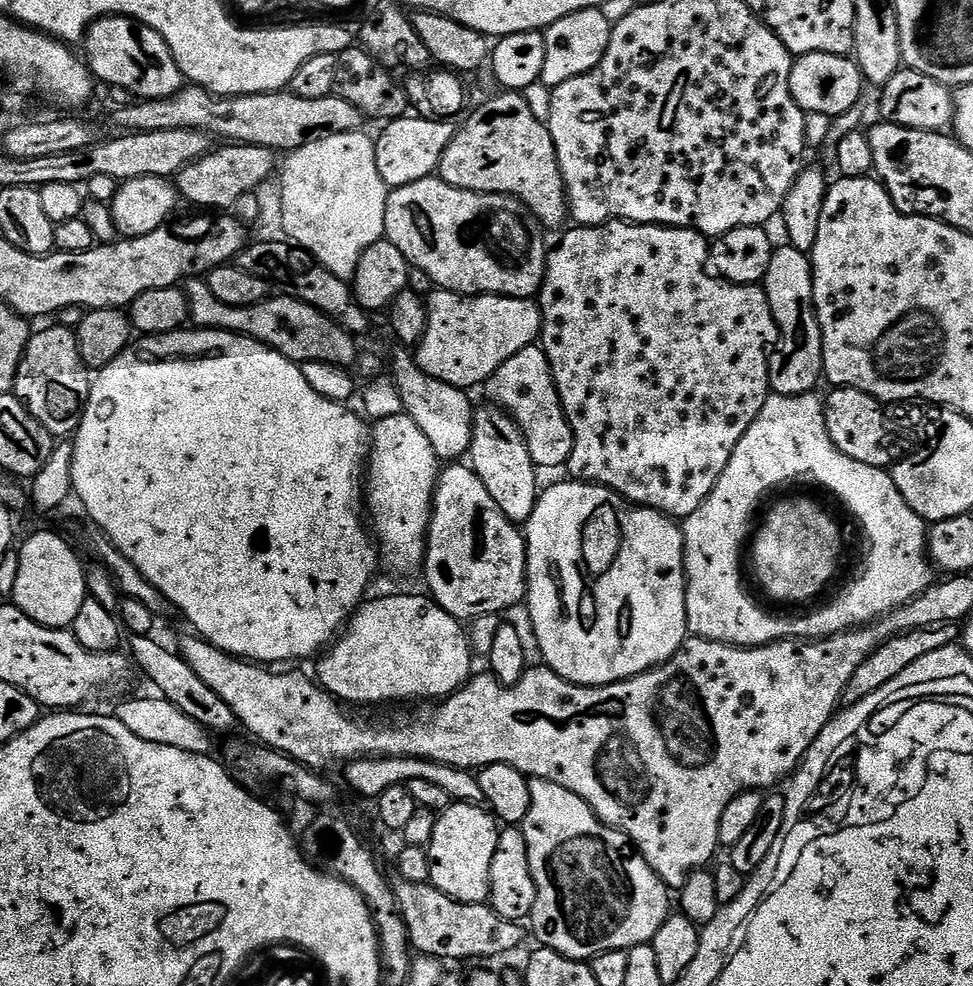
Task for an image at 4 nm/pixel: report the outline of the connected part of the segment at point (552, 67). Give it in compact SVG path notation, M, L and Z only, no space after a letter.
M583 8L566 18L558 18L558 22L543 29L546 63L542 66L539 83L545 84L545 89L551 90L562 86L562 82L570 82L570 78L578 78L594 70L598 62L602 62L602 54L606 54L606 46L610 46L612 25L600 8Z

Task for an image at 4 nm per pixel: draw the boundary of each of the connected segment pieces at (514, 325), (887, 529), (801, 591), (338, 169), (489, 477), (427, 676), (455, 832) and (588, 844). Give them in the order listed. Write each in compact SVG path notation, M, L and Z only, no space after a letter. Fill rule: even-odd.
M433 291L427 297L428 321L414 355L418 366L430 374L430 378L438 378L438 382L446 382L455 388L472 390L475 384L487 385L488 380L518 350L533 347L540 334L540 306L535 299L515 300L509 296L461 296L459 292Z
M815 391L801 396L769 395L758 418L754 418L750 430L742 434L742 442L734 446L734 454L730 454L730 462L726 462L726 470L722 470L722 478L718 478L714 490L710 490L706 502L702 502L702 506L698 506L694 514L683 517L686 622L692 636L710 642L722 642L735 648L757 648L763 644L773 644L776 640L803 637L804 628L831 629L832 620L856 619L852 621L867 622L910 602L915 596L921 596L933 584L934 568L927 553L926 521L904 501L898 486L892 480L891 471L866 466L866 462L854 462L854 458L846 458L846 454L842 454L842 450L838 450L838 446L830 442L824 418L824 400L816 395ZM791 480L809 480L810 483L833 492L848 507L849 514L860 523L864 540L868 543L864 569L829 604L822 605L809 616L775 616L774 613L767 612L744 589L744 576L740 573L740 551L743 548L745 551L746 541L753 527L752 511L755 510L756 503L767 492L772 492Z
M804 496L780 500L758 528L759 524L750 540L752 572L770 599L780 604L804 604L835 578L840 568L840 528L814 501Z
M366 132L330 134L321 140L312 140L306 146L287 153L285 160L288 161L285 164L283 161L278 172L283 235L296 247L307 250L319 267L330 270L330 274L346 281L353 279L364 251L385 239L386 202L390 189L382 182L382 174L378 174L376 141L371 135L368 137Z
M487 406L477 407L472 418L472 446L470 449L470 467L478 474L480 481L490 490L490 498L498 502L498 510L506 514L513 524L527 525L538 495L536 475L538 469L530 458L524 436L512 417L503 408Z
M380 596L377 600L365 599L348 617L335 643L315 661L314 676L320 687L345 705L384 704L387 700L440 702L463 688L474 672L468 636L457 617L442 610L442 606L438 606L435 600L424 596Z
M452 802L436 817L432 841L426 846L430 874L428 879L432 887L437 888L452 900L463 904L483 904L488 900L490 882L490 862L494 862L494 850L498 846L500 828L491 811L485 810L479 803Z
M533 779L530 783L530 802L528 803L528 813L524 819L522 831L530 854L530 874L534 878L534 886L536 887L530 925L532 924L532 932L540 939L539 943L541 945L553 948L558 954L568 956L571 960L588 962L594 956L601 956L603 952L622 952L639 944L651 944L655 935L658 934L659 928L662 927L670 915L670 909L668 909L670 889L667 884L663 884L657 878L656 872L641 858L640 853L636 851L624 833L617 828L609 828L608 825L603 824L593 814L592 807L582 798L578 798L578 794L574 794L549 780L538 779Z

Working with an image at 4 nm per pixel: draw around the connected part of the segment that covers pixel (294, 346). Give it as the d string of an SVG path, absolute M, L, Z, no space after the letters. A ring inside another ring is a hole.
M204 278L189 279L186 295L188 315L196 328L216 328L219 332L236 332L240 336L249 336L299 365L313 360L351 369L357 363L357 337L353 333L345 330L341 324L335 324L326 313L318 311L314 306L303 304L289 296L276 294L263 300L261 304L245 308L226 306L226 302L218 302L218 298L210 294L210 286Z

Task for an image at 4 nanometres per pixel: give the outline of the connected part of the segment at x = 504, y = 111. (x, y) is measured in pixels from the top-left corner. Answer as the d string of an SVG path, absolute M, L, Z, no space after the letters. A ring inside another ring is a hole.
M507 90L489 95L488 101L474 109L464 125L457 127L440 159L438 176L455 188L513 196L540 219L545 229L563 229L564 219L567 221L570 213L558 154L547 123L536 117L526 97Z

